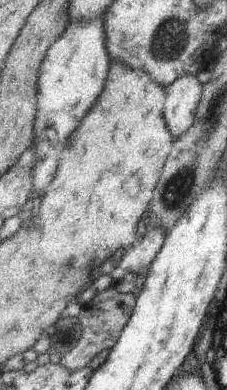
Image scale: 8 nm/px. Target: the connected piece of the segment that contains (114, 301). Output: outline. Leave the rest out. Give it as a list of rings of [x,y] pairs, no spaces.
[[[111,286],[105,291],[97,293],[94,298],[81,306],[77,316],[82,324],[83,334],[77,346],[64,355],[60,360],[61,366],[66,366],[69,370],[81,370],[91,364],[91,360],[104,350],[111,350],[119,340],[123,329],[129,324],[129,320],[137,304],[138,296],[135,294],[123,294],[115,287]]]

